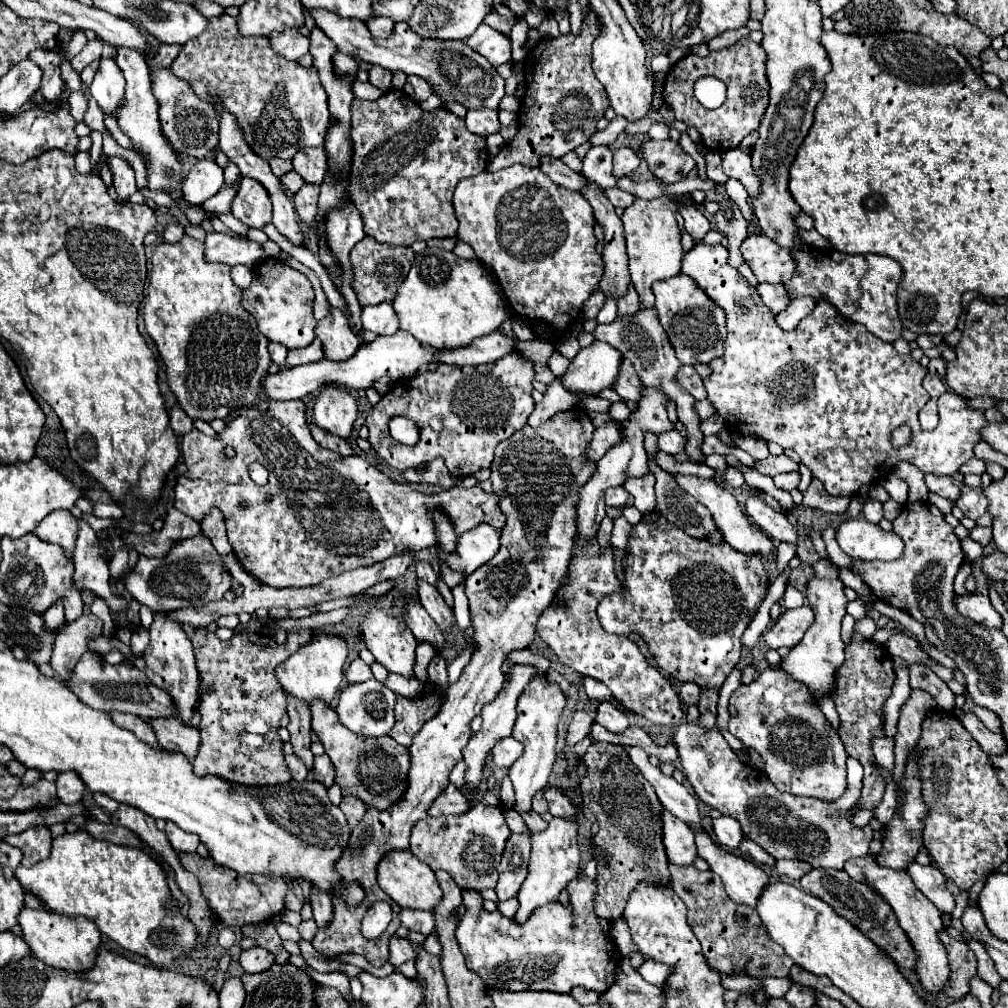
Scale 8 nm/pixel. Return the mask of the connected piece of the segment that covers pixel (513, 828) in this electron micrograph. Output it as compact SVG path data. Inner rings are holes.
M514 809L506 810L504 816L511 832L528 832L527 825L525 824L522 816L517 811L515 811Z

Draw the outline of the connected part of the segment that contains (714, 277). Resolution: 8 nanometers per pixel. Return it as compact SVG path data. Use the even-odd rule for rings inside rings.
M698 243L694 245L686 255L684 255L684 261L682 261L682 273L688 275L690 279L694 279L694 283L718 305L718 307L724 307L724 313L726 313L726 343L724 343L724 355L714 359L712 363L708 363L710 367L710 375L704 379L704 387L708 391L708 401L712 403L712 407L716 409L716 413L726 421L726 423L732 423L732 425L726 425L726 429L732 433L732 435L754 435L762 441L774 441L778 443L780 447L784 449L792 449L800 455L802 463L812 471L812 475L816 479L820 479L824 483L824 489L830 493L830 495L846 495L846 497L852 497L860 491L862 485L868 485L868 483L876 483L878 479L886 477L892 473L892 469L900 463L900 461L908 461L912 465L916 465L922 473L934 473L934 475L954 475L958 471L960 465L964 465L968 459L974 457L974 445L982 441L982 435L980 431L988 425L986 417L984 417L984 411L982 409L970 409L966 405L966 399L960 399L960 395L956 393L944 393L938 397L938 413L940 413L940 423L934 431L924 431L918 423L918 411L930 401L930 395L928 391L922 387L922 379L926 377L926 369L920 367L918 361L914 361L910 355L898 355L896 349L892 347L892 343L886 343L882 339L876 339L870 331L866 331L864 325L860 323L850 323L848 319L840 317L840 313L836 311L836 307L832 307L832 303L828 303L826 299L820 299L816 303L816 307L812 309L810 315L806 315L796 329L792 331L784 331L778 323L776 323L776 317L774 313L762 303L758 291L754 285L750 285L736 269L732 269L732 265L728 263L728 249L724 245L706 245L706 243ZM900 425L908 425L910 427L910 443L904 445L904 447L894 447L892 445L892 431L898 429Z

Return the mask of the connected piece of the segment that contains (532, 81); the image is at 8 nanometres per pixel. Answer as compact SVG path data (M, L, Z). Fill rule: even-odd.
M592 13L584 19L582 33L578 37L560 35L556 39L540 41L524 61L526 95L520 107L518 133L506 143L498 155L490 159L486 171L500 171L514 163L528 167L538 167L540 157L564 157L568 151L586 143L596 131L598 119L608 109L608 97L604 95L604 85L592 75L592 39L596 39L596 19Z

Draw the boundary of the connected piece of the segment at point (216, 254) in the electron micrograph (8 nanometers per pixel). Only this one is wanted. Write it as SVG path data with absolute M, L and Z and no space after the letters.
M208 233L206 237L206 259L208 261L220 261L228 265L256 265L258 261L264 261L264 249L262 245L250 241L250 239L234 239L224 233Z

